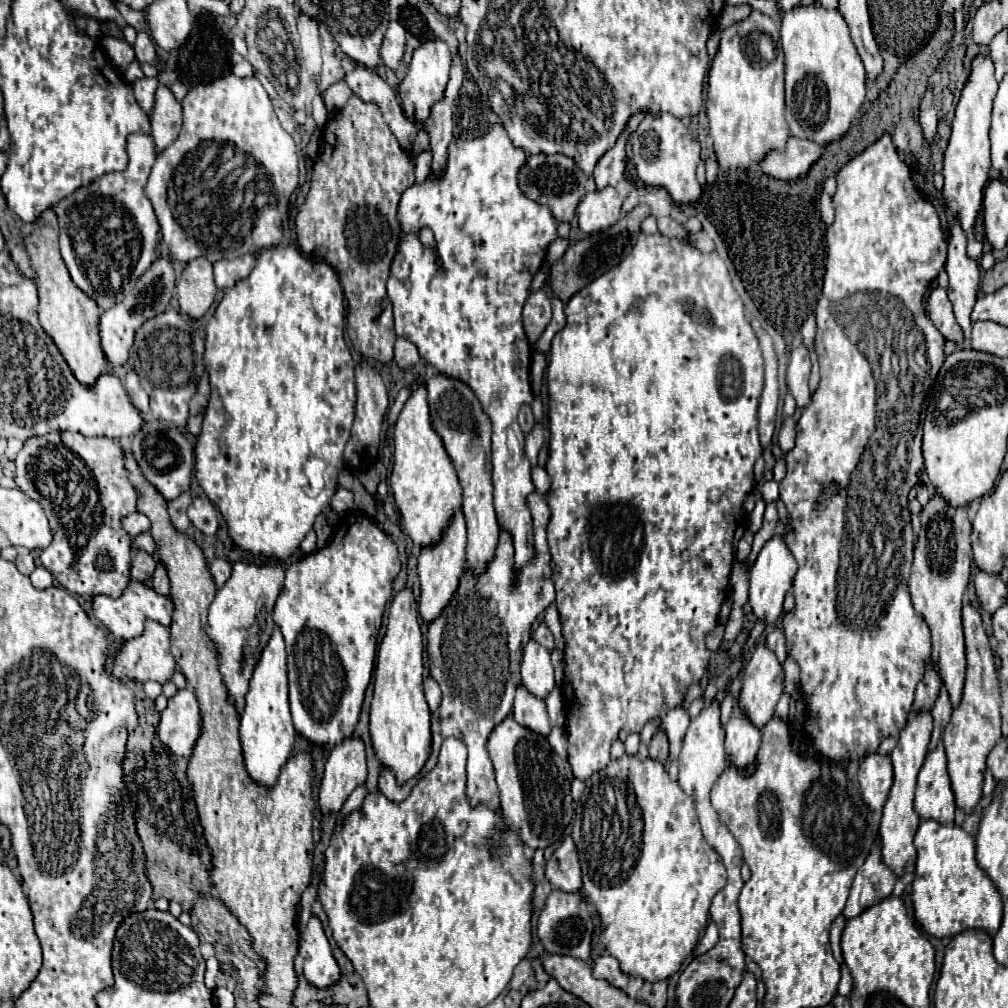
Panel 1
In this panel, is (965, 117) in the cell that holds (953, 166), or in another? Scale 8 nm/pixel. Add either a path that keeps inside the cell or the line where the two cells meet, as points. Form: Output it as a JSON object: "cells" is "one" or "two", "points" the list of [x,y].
{"cells":"one","points":[[963,142]]}

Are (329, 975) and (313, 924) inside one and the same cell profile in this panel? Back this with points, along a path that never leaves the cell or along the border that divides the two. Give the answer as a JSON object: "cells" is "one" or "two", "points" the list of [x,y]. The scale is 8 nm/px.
{"cells":"one","points":[[328,971]]}

